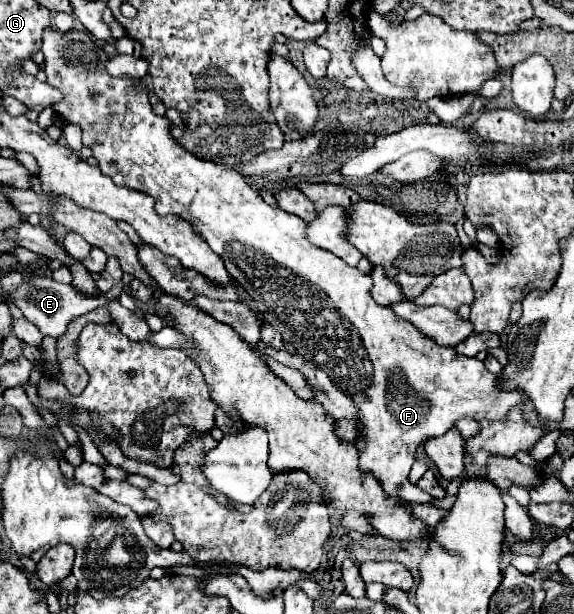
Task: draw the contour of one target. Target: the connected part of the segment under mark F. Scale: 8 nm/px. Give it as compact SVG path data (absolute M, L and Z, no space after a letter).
M49 27L43 33L41 51L45 55L43 71L47 75L47 83L63 93L63 101L59 101L53 111L63 121L81 127L83 145L93 151L101 173L111 177L117 185L151 195L159 215L179 215L199 229L207 245L225 261L229 275L253 297L257 309L265 315L269 325L283 335L283 341L293 345L297 355L305 361L325 371L333 385L351 397L363 423L357 437L357 449L361 449L361 471L373 473L389 497L401 497L403 501L413 503L417 519L432 531L449 510L434 509L431 503L436 498L409 483L407 475L415 461L417 447L429 437L445 435L461 417L491 421L503 419L511 405L525 401L525 395L521 391L503 391L499 375L489 373L483 361L459 355L453 347L437 345L411 323L393 315L389 307L377 305L369 293L369 275L347 265L333 253L311 245L305 237L305 221L279 207L267 205L235 169L203 161L189 153L189 149L173 139L171 121L153 111L147 99L147 87L141 79L109 75L105 65L111 57L97 47L95 39L87 31L73 29L63 33Z

